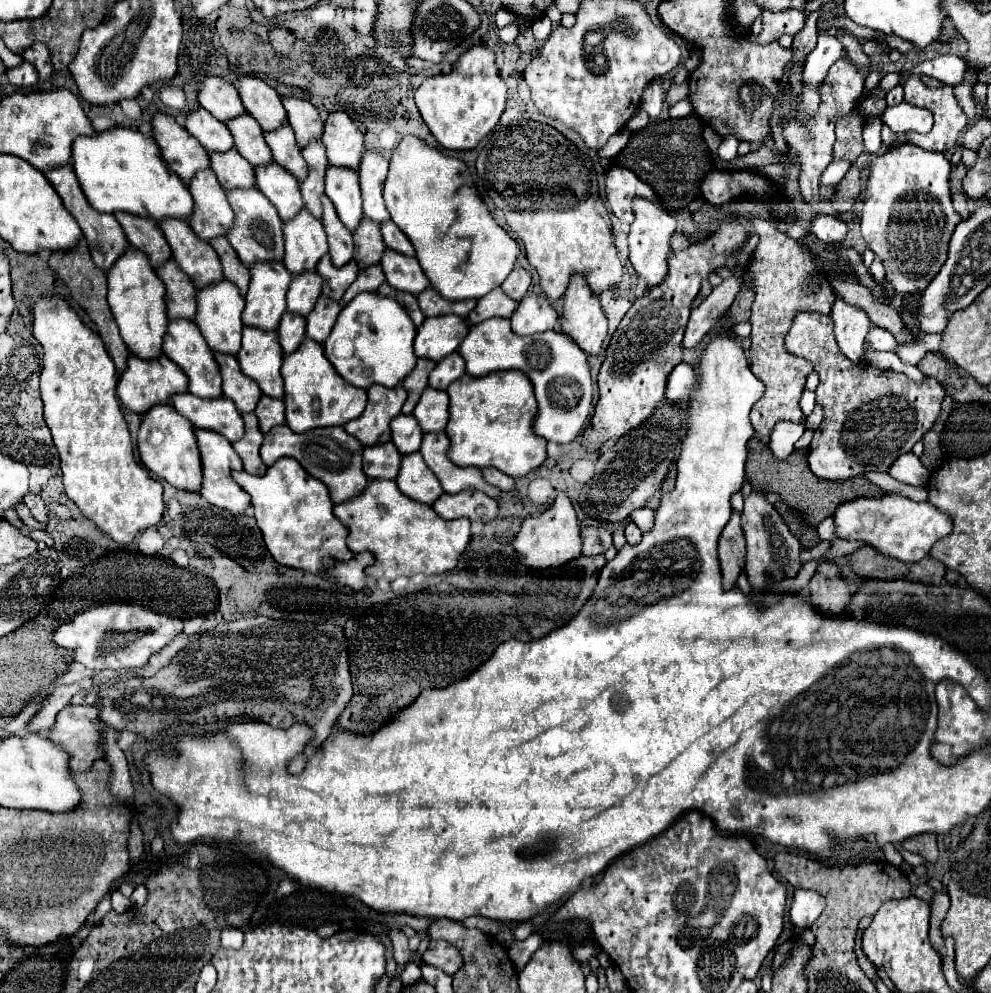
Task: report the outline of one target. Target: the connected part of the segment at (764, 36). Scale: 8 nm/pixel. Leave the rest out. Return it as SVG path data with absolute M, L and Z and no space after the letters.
M788 10L788 12L762 12L762 32L760 34L750 34L752 42L756 44L770 44L774 40L778 40L782 34L794 36L802 30L806 20L806 14L796 12L796 10Z

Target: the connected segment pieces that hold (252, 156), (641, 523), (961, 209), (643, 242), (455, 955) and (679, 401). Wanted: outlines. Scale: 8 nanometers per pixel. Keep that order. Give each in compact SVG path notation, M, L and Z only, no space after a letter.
M248 114L236 116L232 120L226 122L230 134L234 136L234 146L236 150L252 164L252 166L260 166L260 164L270 164L272 162L272 154L270 148L264 142L262 136L262 128L256 124L256 120Z
M642 508L638 512L632 512L630 520L642 530L642 532L648 532L652 526L654 526L654 510L652 508Z
M963 191L952 194L952 202L956 212L961 215L962 219L967 219L970 215L967 209L967 197Z
M636 198L634 200L634 214L636 220L630 226L628 234L628 248L630 248L630 264L640 278L646 280L648 288L658 286L668 274L668 254L670 254L670 236L676 232L676 218L656 206L650 200Z
M430 940L430 946L422 954L422 960L424 964L436 966L446 974L456 974L464 964L462 954L450 942L444 942L444 940Z
M678 364L672 372L672 376L668 378L668 388L666 388L666 400L680 406L684 412L688 410L688 400L690 400L690 392L696 388L698 380L696 380L696 372L692 366L688 364Z

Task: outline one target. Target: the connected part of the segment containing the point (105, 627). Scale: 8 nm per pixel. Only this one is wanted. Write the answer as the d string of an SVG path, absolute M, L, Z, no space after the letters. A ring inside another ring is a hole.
M98 604L86 612L74 616L74 620L62 624L52 638L58 646L72 652L74 660L90 670L120 670L120 668L140 668L148 658L162 650L176 634L182 632L182 620L156 614L138 604Z

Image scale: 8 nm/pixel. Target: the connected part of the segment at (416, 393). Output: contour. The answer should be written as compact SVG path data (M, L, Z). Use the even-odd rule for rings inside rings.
M420 358L418 364L416 364L416 368L404 378L402 386L406 388L408 398L406 398L404 406L402 406L402 414L412 414L414 406L416 406L418 400L420 400L420 394L422 394L424 388L428 386L428 374L430 374L430 370L434 370L434 366L436 366L434 360L424 360L424 358Z

